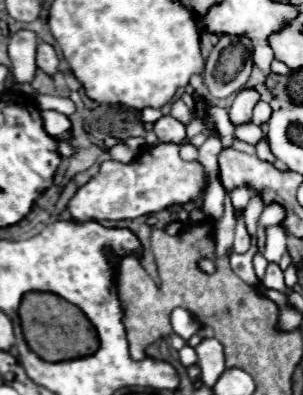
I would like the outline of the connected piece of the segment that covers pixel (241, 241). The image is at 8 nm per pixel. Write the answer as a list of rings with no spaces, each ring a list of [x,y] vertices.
[[[238,210],[238,222],[236,222],[236,238],[234,238],[234,246],[232,250],[238,254],[244,254],[250,248],[250,234],[246,230],[246,222],[244,222],[244,212]]]

